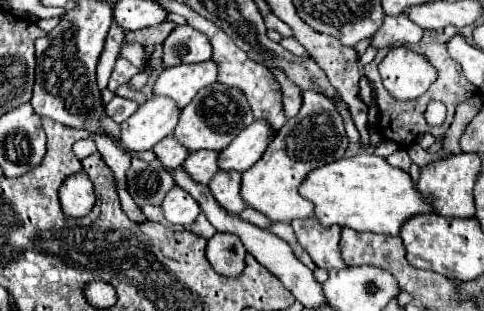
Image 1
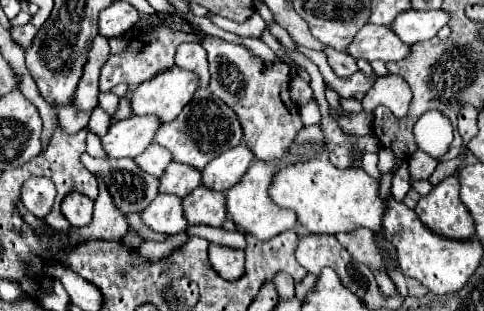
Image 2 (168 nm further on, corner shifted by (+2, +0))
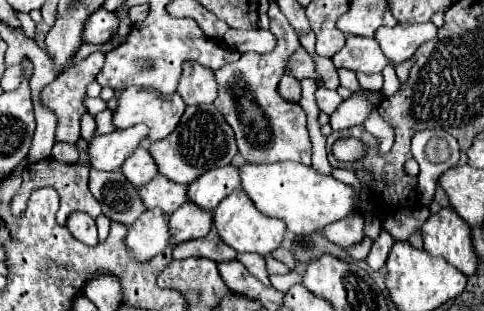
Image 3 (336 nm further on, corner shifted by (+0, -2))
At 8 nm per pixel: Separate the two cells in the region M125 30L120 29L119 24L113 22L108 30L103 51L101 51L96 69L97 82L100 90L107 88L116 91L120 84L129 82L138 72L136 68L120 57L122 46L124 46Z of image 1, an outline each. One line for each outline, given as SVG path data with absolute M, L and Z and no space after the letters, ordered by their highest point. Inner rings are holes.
M113 22L108 30L103 51L101 51L96 69L97 82L100 90L107 88L109 77L117 58L120 57L122 46L124 46L125 30L120 29L119 24Z
M118 57L111 76L109 77L107 89L116 91L116 88L120 84L129 82L138 72L140 72L139 68L133 66L129 60Z

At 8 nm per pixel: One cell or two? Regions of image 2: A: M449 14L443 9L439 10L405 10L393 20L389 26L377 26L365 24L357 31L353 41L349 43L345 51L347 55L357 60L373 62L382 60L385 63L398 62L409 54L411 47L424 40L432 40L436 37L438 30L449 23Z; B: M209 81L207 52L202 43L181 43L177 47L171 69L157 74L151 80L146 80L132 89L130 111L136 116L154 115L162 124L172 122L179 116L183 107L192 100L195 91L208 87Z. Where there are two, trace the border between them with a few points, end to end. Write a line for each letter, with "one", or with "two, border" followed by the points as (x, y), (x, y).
A: two, border (389, 26), (399, 38), (410, 47)
B: two, border (174, 65), (189, 70), (197, 78), (198, 88)

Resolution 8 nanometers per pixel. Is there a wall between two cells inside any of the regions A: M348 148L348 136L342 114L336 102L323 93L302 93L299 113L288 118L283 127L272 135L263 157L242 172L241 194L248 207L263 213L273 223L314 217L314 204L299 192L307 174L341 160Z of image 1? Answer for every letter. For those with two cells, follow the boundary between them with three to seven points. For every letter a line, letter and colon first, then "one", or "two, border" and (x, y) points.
A: one

